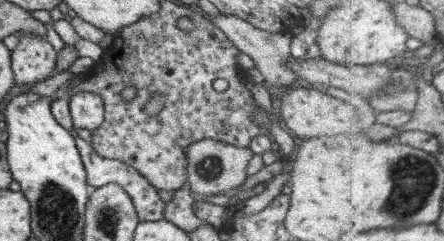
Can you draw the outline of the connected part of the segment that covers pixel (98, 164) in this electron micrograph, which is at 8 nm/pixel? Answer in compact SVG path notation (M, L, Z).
M75 135L74 142L83 164L86 184L90 189L100 188L109 183L118 185L123 192L126 192L127 196L129 196L136 215L138 216L138 222L163 219L164 202L162 202L161 198L157 195L157 189L150 183L147 183L147 180L143 178L142 174L139 174L132 166L129 166L129 164L125 164L119 160L103 158L94 151L89 141L85 141Z

